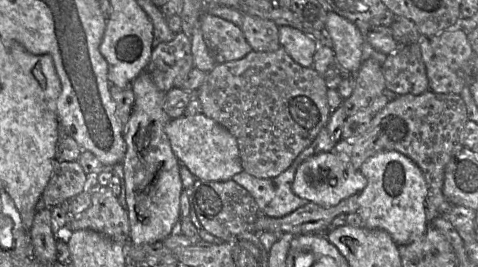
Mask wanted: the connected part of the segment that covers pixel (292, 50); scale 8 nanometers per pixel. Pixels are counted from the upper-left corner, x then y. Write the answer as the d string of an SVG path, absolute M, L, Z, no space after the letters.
M279 26L279 42L296 63L303 67L313 66L318 44L309 35L291 26Z

